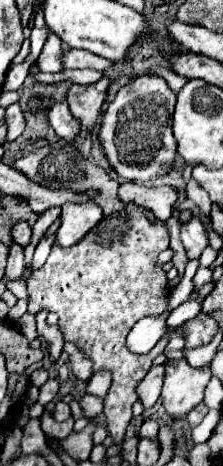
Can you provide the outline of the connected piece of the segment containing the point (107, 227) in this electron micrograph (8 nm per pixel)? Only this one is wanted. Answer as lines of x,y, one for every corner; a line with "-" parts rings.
134,204
130,216
128,214
112,214
104,216
102,222
98,222
78,244
66,248
52,246
52,252
48,260
44,262
42,268
34,270
30,280
28,280
28,292
30,292
30,302
28,302
28,312
34,314
42,308
48,312
58,314
58,326
64,334
66,342
80,344
78,348
88,354
92,360
92,370
94,374
100,370
108,370
112,374
112,386
108,396
104,398
104,414
106,414
106,424
108,432
114,438
116,444
122,444
126,426
132,420
132,404
138,400
138,380
148,374
152,360
162,354
162,350
167,346
174,328
166,328
166,334
160,338
156,346
146,356
132,354
126,348
126,336
140,318
144,316
162,316
168,310
168,300
170,300
170,288
168,288
168,278
162,268
162,264
156,262
158,254
168,248
170,234
166,228
166,222
162,220
150,220
146,216
146,208

